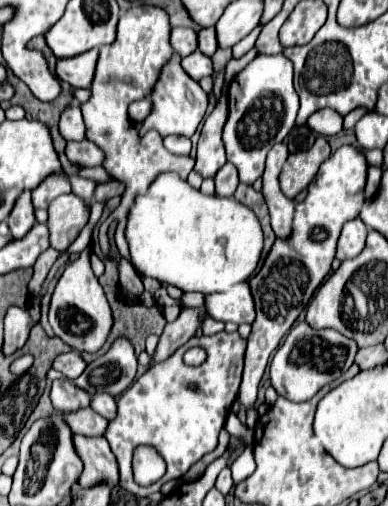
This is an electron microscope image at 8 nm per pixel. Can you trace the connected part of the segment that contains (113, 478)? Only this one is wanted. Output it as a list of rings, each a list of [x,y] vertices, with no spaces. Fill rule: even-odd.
[[[72,435],[76,453],[84,463],[84,471],[78,479],[82,489],[88,489],[100,481],[108,481],[112,487],[118,485],[118,463],[104,437],[84,437]]]

